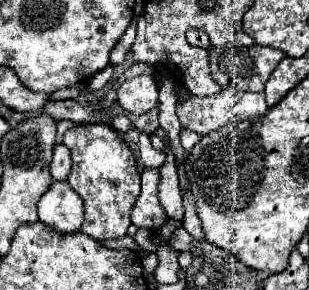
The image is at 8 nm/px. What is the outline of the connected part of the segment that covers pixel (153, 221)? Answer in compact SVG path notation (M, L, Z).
M144 170L142 172L142 192L132 210L132 224L138 228L148 228L150 232L158 232L168 216L158 202L158 184L160 170Z

